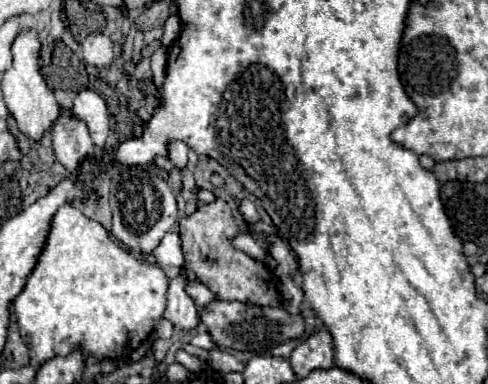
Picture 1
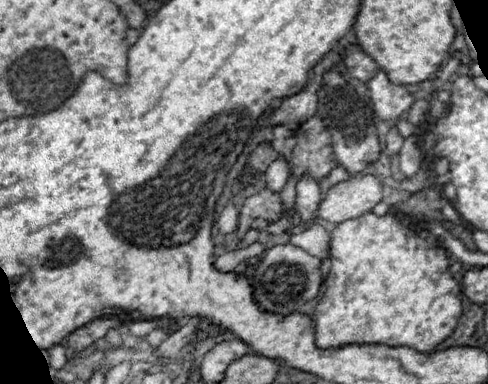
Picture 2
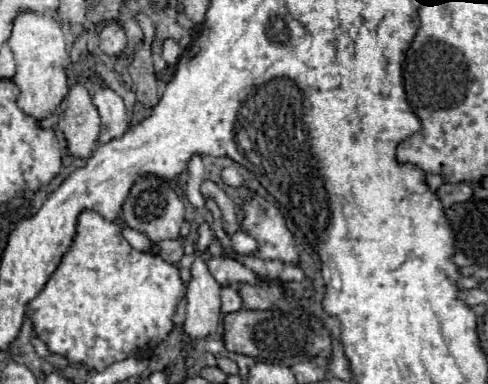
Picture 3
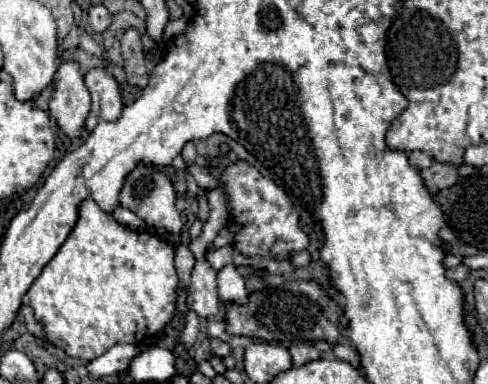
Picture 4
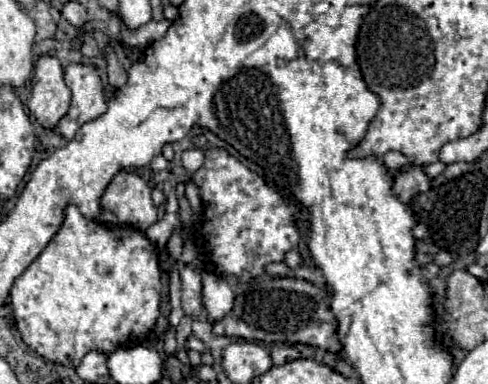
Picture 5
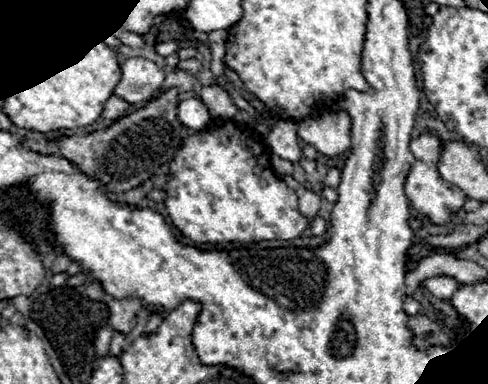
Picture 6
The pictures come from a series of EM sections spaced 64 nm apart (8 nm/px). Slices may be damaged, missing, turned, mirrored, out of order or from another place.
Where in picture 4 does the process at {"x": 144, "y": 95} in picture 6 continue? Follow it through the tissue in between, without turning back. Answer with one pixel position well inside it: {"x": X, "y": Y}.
{"x": 263, "y": 362}

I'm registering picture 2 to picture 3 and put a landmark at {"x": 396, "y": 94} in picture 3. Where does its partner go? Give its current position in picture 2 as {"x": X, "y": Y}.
{"x": 76, "y": 111}

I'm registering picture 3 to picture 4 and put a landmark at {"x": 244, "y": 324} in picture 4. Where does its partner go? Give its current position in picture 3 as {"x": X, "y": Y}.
{"x": 245, "y": 342}

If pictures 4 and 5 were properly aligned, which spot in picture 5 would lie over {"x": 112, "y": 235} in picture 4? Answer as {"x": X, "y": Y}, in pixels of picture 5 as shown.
{"x": 93, "y": 238}

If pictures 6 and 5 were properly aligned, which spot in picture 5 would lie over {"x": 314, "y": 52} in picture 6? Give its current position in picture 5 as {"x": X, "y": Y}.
{"x": 88, "y": 270}

